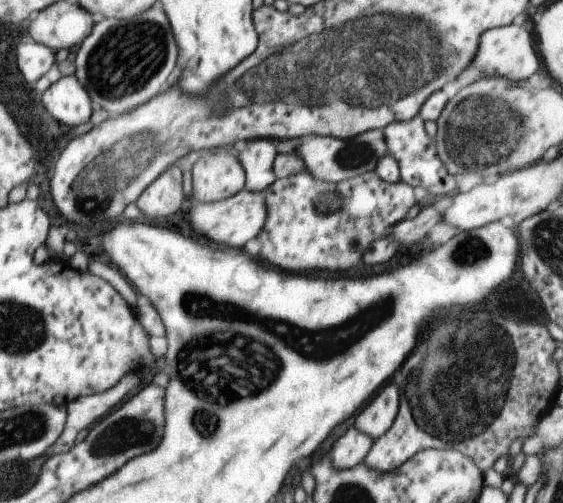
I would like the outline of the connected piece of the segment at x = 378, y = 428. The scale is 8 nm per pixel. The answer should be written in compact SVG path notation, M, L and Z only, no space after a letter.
M393 384L383 386L383 390L379 390L379 394L375 394L375 398L371 398L371 402L367 402L367 406L357 414L355 426L373 438L379 434L382 436L394 424L393 418L399 406L397 402L397 388Z

